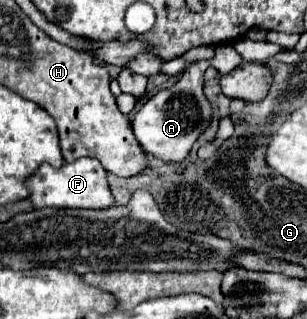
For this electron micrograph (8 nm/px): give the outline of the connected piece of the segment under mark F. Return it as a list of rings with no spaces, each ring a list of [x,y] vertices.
[[[91,157],[75,159],[59,169],[43,163],[27,181],[25,187],[29,189],[29,201],[35,209],[45,207],[71,207],[71,209],[105,209],[115,205],[113,195],[107,185],[107,171],[101,167],[99,161]]]

